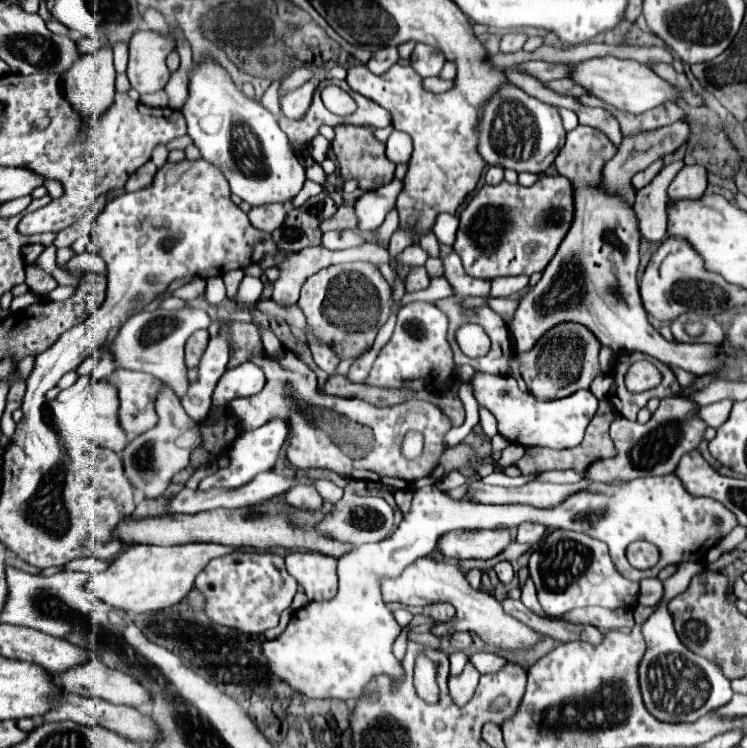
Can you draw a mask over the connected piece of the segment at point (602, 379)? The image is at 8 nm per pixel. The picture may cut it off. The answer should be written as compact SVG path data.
M599 375L599 377L591 383L591 391L597 395L597 399L605 399L611 383L613 383L613 379L611 379L609 375Z

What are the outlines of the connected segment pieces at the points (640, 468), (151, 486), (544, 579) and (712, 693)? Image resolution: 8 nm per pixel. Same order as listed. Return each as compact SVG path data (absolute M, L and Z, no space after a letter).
M687 397L677 399L661 399L659 409L651 415L651 419L645 425L639 425L635 421L627 421L621 415L615 417L611 423L611 439L615 443L617 455L611 459L599 459L589 465L587 479L589 481L601 481L601 483L613 483L613 481L631 481L637 477L647 475L669 475L675 471L679 459L687 453L697 449L697 445L703 439L703 429L707 427L699 415L697 405L689 401Z
M165 387L159 393L157 415L159 415L157 427L153 427L151 431L135 437L133 443L129 443L121 453L123 455L125 477L129 479L129 483L135 489L143 491L143 495L147 499L159 499L167 491L173 475L177 475L179 471L183 471L189 465L191 453L203 441L201 431L199 431L199 423L191 421L191 417L183 411L181 401L179 401L179 397L175 397L171 387Z
M549 531L531 551L529 571L537 587L539 603L549 615L563 615L571 609L593 605L605 609L633 609L639 595L639 585L625 579L615 569L607 545L575 531Z
M659 605L659 609L641 625L641 633L647 643L647 651L639 663L639 685L643 703L655 719L667 723L695 721L731 701L731 681L723 677L717 663L683 647L673 629L667 605Z

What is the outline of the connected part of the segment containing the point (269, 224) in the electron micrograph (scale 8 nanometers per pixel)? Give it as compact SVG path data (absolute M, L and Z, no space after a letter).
M261 205L261 207L253 207L249 211L249 221L257 229L263 229L267 233L273 233L277 227L281 227L285 217L287 217L285 205Z

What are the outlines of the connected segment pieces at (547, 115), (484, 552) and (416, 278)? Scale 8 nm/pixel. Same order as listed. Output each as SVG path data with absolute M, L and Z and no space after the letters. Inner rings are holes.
M505 83L483 107L481 119L481 139L479 153L489 165L501 165L517 171L545 173L555 161L559 147L565 143L566 131L563 129L559 111L553 105L547 105L513 83Z
M509 529L451 531L439 537L437 551L451 559L491 559L507 549Z
M413 267L407 277L407 291L421 291L429 287L429 275L425 267Z

